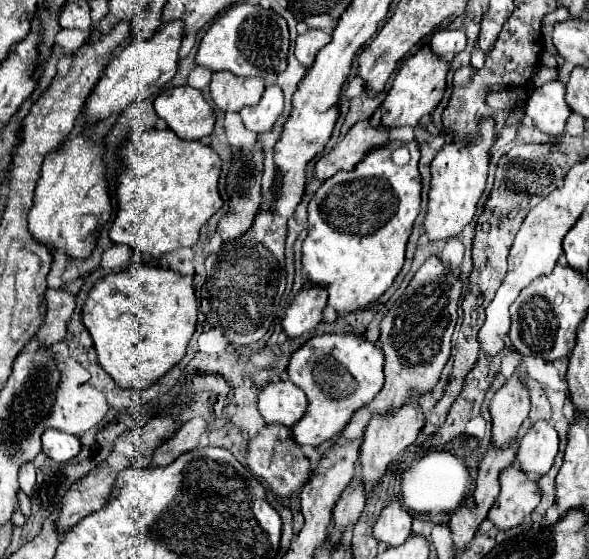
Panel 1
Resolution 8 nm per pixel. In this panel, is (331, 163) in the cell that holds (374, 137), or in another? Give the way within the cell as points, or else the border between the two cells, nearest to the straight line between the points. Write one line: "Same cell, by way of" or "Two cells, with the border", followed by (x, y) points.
Same cell, by way of (351, 148)

